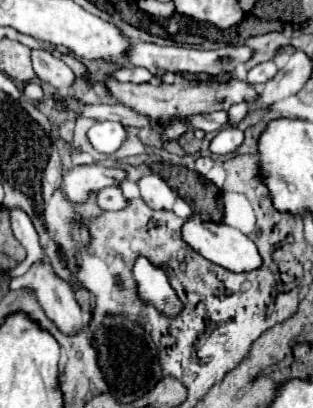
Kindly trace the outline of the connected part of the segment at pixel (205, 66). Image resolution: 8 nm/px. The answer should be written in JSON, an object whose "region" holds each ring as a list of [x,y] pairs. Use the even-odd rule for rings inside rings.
{"region":[[[136,42],[132,44],[132,50],[128,54],[128,64],[148,68],[154,76],[164,76],[168,72],[204,72],[210,76],[216,76],[220,72],[234,72],[238,62],[246,62],[252,56],[252,50],[248,46],[224,46],[218,50],[196,50],[196,48],[182,48],[182,46],[158,46],[158,44],[146,44]]]}

